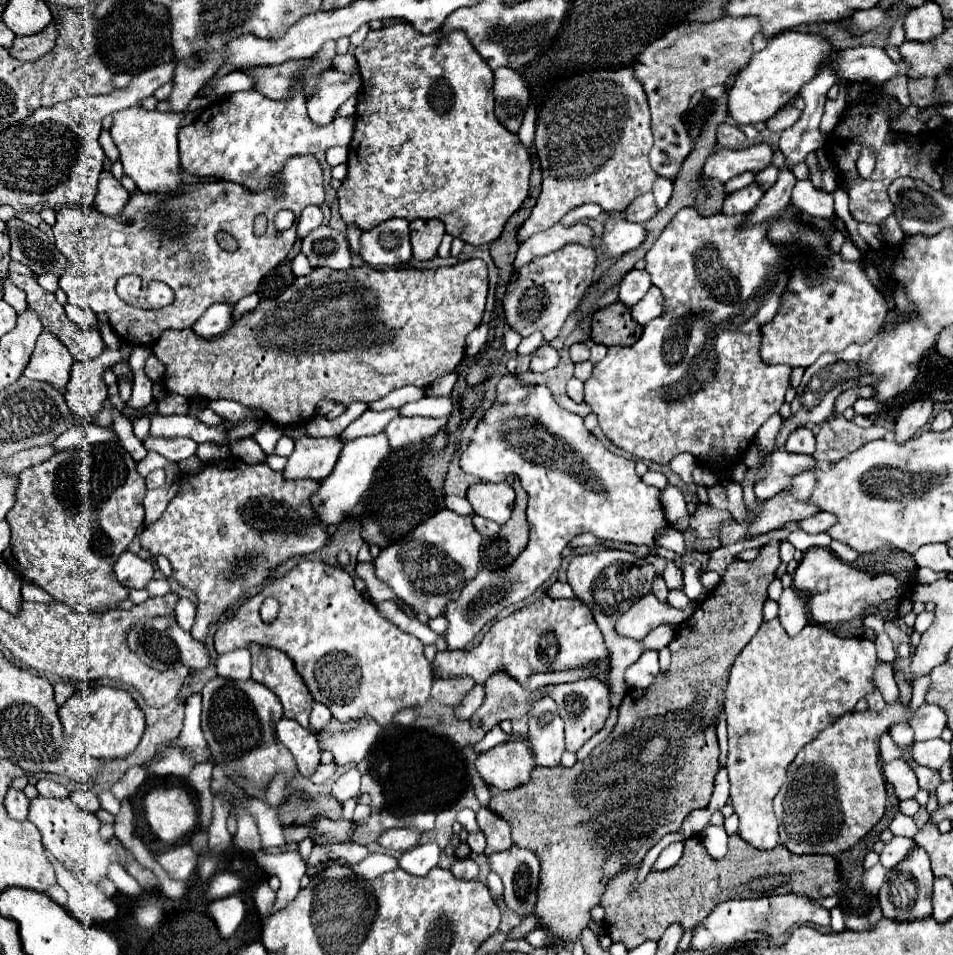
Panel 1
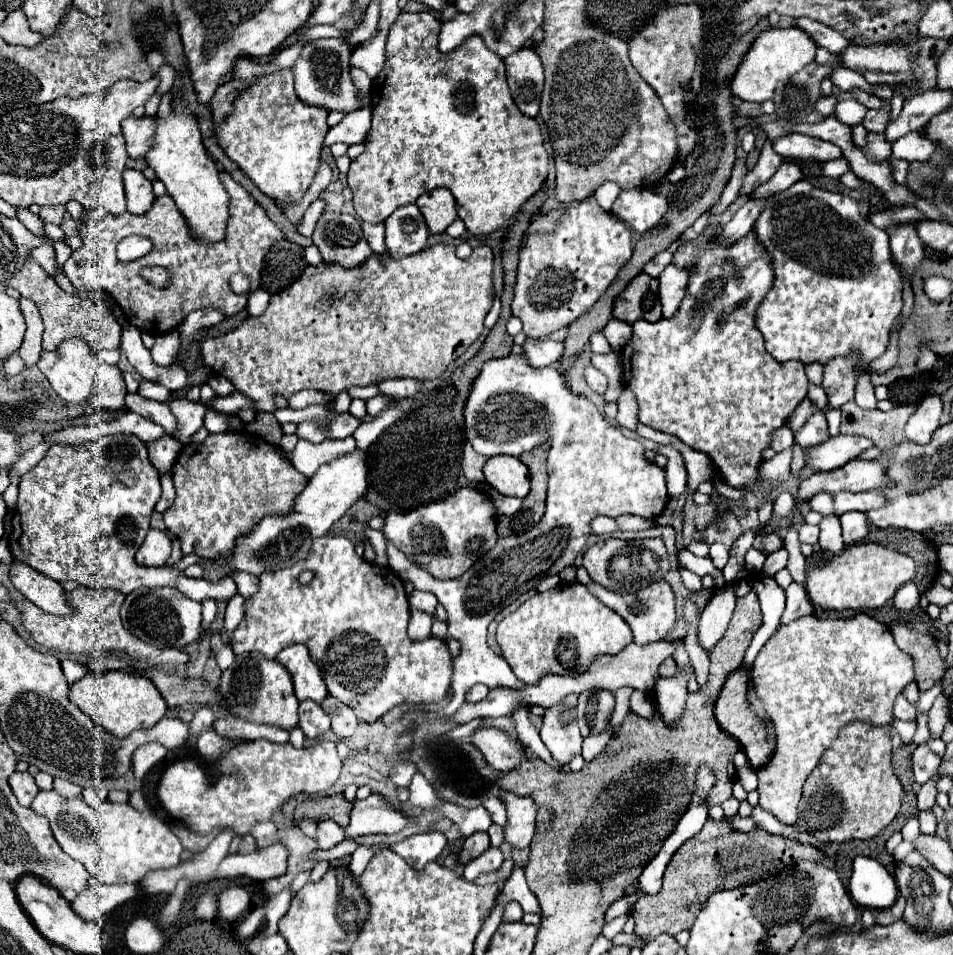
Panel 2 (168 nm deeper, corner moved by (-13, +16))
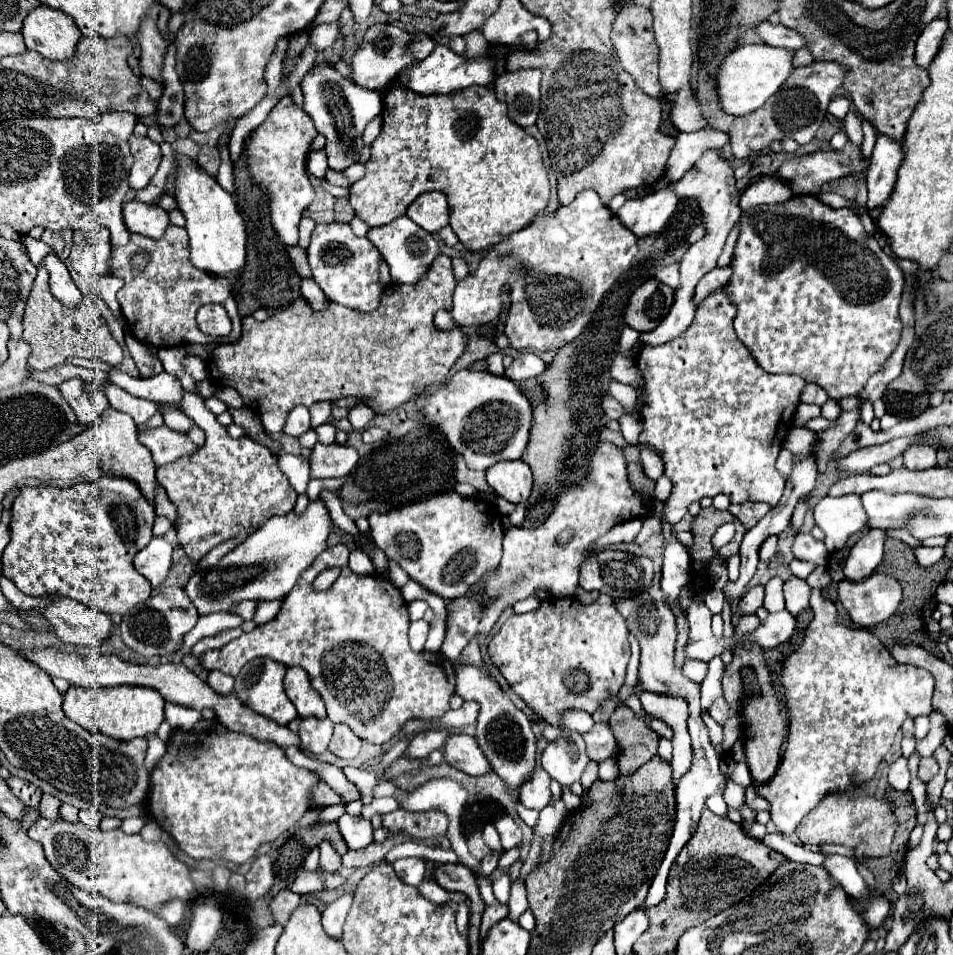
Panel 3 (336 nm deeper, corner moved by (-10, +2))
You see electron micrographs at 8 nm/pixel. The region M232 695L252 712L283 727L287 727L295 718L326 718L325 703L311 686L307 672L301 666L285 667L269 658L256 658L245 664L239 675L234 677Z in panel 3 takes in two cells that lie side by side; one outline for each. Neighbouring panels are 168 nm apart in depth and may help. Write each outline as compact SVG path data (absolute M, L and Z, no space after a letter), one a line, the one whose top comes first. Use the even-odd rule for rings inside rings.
M256 658L252 662L245 664L239 675L234 677L232 695L239 698L239 701L252 712L256 712L256 714L268 718L268 720L273 720L273 722L287 727L292 720L300 718L300 716L285 693L285 674L286 667L284 664L279 664L279 662L269 658Z
M301 666L286 667L284 687L300 718L326 718L325 703L311 686L309 675Z

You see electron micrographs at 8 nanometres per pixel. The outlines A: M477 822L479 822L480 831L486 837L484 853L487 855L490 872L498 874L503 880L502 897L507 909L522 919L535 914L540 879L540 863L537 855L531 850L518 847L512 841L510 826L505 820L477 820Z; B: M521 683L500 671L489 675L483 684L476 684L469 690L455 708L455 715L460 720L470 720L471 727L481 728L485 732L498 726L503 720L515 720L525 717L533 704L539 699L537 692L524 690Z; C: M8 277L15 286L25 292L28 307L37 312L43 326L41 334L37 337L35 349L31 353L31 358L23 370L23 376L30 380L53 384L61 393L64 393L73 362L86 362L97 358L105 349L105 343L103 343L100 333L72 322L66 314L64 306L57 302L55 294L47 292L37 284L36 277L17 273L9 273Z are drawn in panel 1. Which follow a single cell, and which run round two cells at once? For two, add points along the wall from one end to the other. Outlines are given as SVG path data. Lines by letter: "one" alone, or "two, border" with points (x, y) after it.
A: two, border (513, 842), (506, 849), (491, 852), (487, 855)
B: two, border (482, 684), (483, 701), (470, 716), (470, 719)
C: two, border (43, 329), (52, 332), (74, 360)

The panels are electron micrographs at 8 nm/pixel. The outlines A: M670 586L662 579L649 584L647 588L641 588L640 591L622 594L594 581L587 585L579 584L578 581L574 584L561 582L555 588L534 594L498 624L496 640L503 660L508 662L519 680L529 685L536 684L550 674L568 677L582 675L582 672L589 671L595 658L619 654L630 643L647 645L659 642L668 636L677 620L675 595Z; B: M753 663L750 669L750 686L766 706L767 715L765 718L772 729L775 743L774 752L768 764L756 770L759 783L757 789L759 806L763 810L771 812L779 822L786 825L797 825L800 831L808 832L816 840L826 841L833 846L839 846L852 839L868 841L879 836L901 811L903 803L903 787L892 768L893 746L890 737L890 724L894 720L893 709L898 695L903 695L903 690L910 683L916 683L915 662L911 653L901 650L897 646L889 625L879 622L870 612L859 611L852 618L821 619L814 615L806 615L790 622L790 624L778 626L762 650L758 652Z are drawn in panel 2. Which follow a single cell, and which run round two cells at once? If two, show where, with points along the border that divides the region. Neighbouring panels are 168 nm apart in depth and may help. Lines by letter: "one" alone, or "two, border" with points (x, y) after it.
A: two, border (587, 585), (591, 592), (611, 607), (629, 625), (633, 642)
B: two, border (889, 725), (851, 722), (837, 733), (836, 739), (805, 779), (797, 807), (797, 824)

